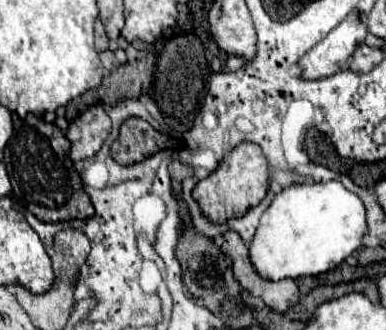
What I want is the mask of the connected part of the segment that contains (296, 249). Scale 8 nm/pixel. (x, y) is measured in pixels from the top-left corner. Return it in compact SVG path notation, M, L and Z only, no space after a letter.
M339 181L295 183L281 189L263 213L251 251L251 263L265 279L319 275L345 261L367 233L365 205Z

